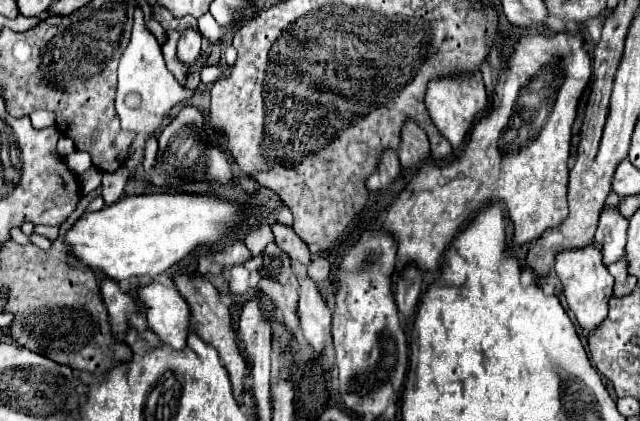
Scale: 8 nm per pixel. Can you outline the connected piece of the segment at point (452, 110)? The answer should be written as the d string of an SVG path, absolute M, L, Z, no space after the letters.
M476 71L472 77L450 77L450 79L436 79L428 83L426 93L426 105L430 111L430 117L438 131L450 141L454 149L460 149L466 141L472 125L476 123L476 115L486 115L488 111L488 95L482 81L482 75Z

